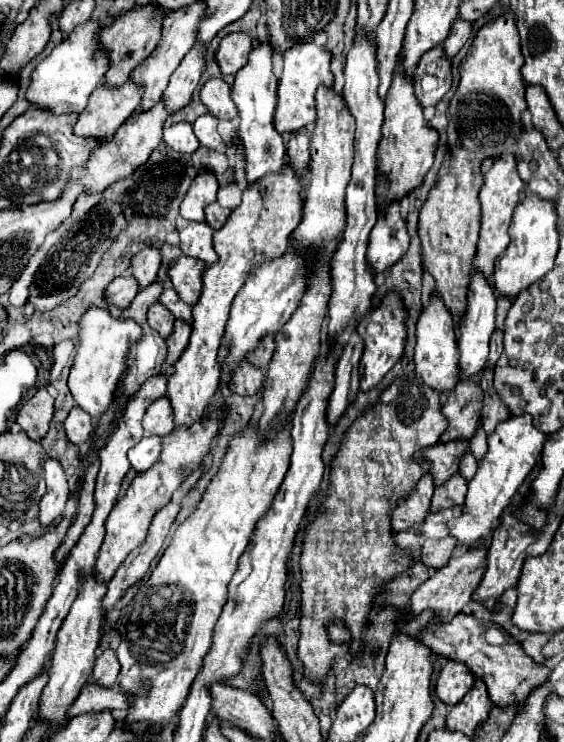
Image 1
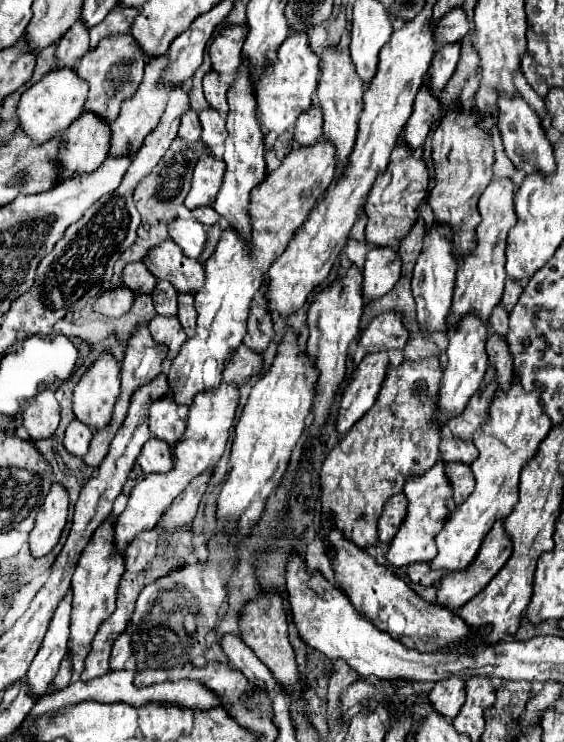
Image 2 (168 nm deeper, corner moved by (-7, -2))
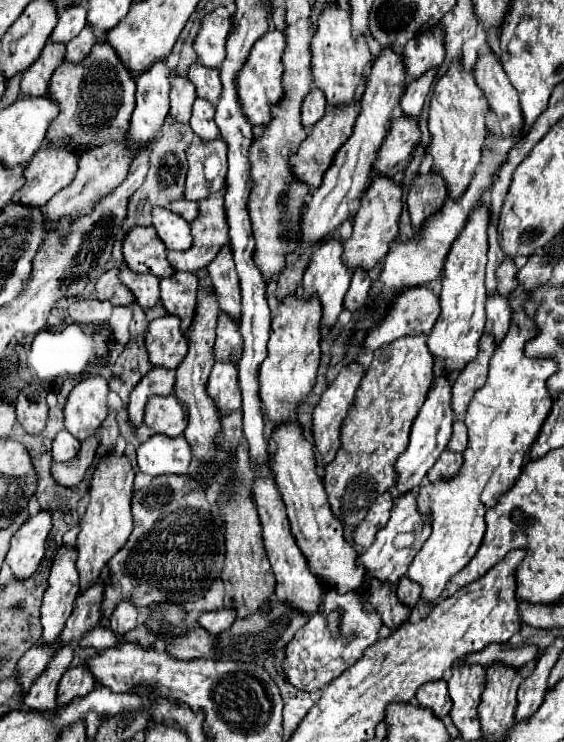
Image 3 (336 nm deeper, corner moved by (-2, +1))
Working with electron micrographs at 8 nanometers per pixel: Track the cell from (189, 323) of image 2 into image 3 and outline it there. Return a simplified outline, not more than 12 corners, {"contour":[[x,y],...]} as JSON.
{"contour":[[196,273],[160,281],[160,299],[186,331],[194,319]]}

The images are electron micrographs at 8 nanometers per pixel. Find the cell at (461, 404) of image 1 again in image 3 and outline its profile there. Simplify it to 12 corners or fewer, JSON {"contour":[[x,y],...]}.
{"contour":[[482,335],[476,359],[456,377],[452,411],[464,421],[466,407],[484,385],[496,343]]}

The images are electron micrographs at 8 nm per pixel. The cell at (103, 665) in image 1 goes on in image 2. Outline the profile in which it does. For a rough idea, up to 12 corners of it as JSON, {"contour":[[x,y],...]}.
{"contour":[[127,632],[115,640],[111,668],[121,670],[133,656]]}

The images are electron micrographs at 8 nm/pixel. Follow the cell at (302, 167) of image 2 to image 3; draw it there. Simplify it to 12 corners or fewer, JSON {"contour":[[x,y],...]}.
{"contour":[[358,101],[314,125],[290,157],[296,181],[318,189],[352,135]]}

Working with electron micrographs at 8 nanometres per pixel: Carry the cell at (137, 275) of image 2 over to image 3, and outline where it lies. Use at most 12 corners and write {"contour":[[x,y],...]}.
{"contour":[[120,269],[106,271],[96,283],[96,297],[130,305],[134,295],[122,287]]}

